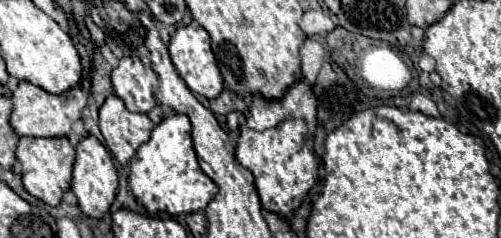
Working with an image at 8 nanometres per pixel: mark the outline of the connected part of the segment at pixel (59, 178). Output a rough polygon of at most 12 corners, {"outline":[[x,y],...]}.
{"outline":[[65,136],[19,138],[25,190],[59,206],[75,148]]}

